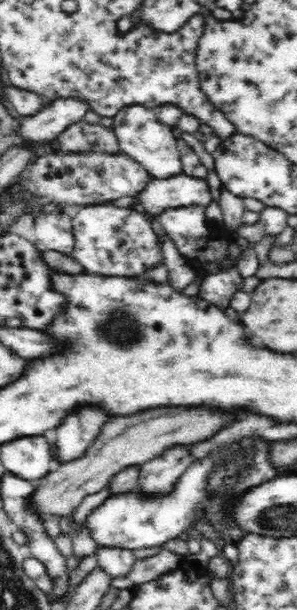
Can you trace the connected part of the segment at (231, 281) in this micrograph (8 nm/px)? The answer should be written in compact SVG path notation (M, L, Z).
M235 269L222 273L206 275L204 285L199 291L199 295L207 300L227 307L233 295L242 289L243 278Z

